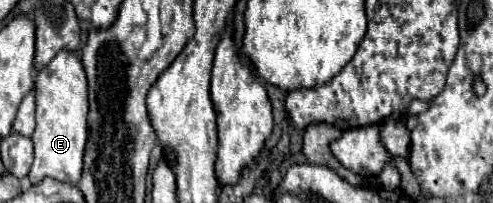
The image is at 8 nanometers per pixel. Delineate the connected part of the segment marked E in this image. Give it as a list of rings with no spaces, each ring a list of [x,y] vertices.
[[[60,51],[36,77],[34,83],[34,93],[36,93],[36,131],[32,135],[34,141],[34,163],[28,173],[32,183],[40,183],[44,177],[64,181],[70,185],[76,185],[82,173],[82,155],[84,155],[84,145],[88,139],[86,131],[86,115],[88,115],[88,83],[86,83],[86,73],[82,67],[82,61],[76,57],[72,51]]]

